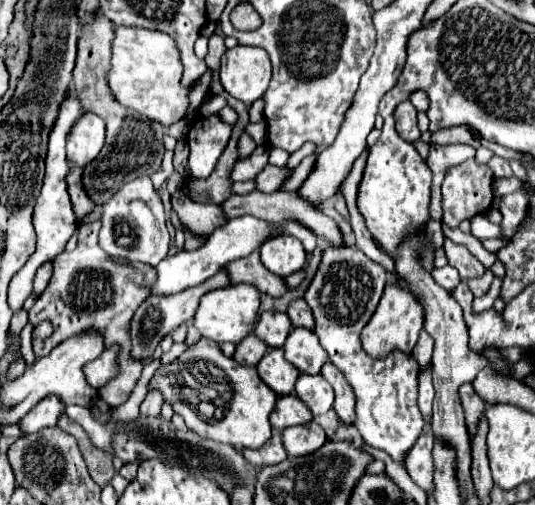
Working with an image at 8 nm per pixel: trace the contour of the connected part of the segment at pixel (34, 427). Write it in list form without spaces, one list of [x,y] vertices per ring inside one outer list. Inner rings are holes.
[[[46,396],[28,416],[24,416],[18,424],[22,434],[38,432],[48,426],[56,426],[58,416],[64,412],[64,404],[56,396]]]

